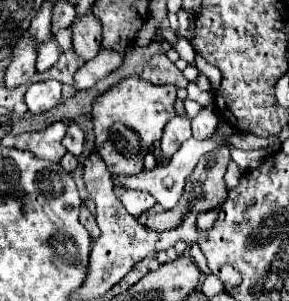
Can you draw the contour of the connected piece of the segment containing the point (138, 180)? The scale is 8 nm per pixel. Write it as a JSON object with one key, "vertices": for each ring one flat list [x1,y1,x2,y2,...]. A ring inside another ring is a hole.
{"vertices":[[222,121,210,141,198,141,198,139,188,139,188,141,184,141,182,147,174,153,174,159,170,161,168,167,156,167,156,169,152,169,152,171,142,171,140,175,134,175,134,177,112,175,112,181,118,183,118,185,124,185,126,189,144,189,144,191,150,191,150,193,154,195,154,199,156,199,164,209,172,209,172,207,178,205,178,201,180,201,180,197,182,197,182,193,184,193,186,177,192,173,192,169,196,167,198,159,200,159,204,153,208,153,208,151,220,147,220,145,222,145,222,139,224,139,224,137,230,137,232,133,234,133,234,129]]}

